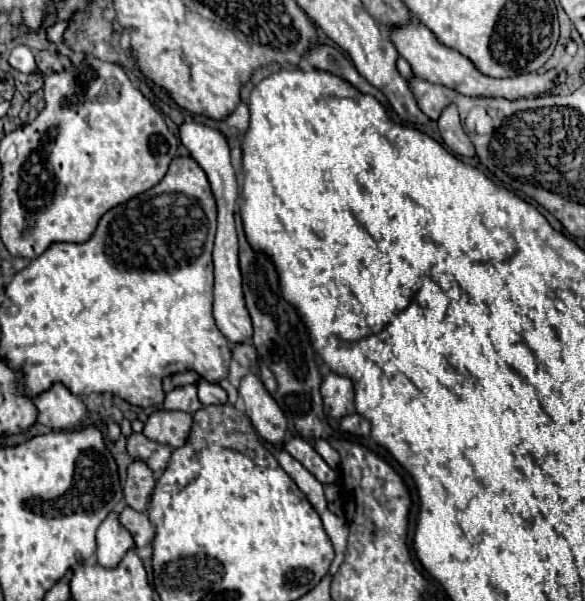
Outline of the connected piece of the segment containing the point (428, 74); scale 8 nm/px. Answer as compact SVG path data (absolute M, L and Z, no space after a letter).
M412 19L410 23L402 25L402 27L392 27L390 29L390 39L396 45L398 53L410 63L412 73L418 79L430 81L430 83L438 83L444 87L452 87L456 91L460 91L462 95L484 95L484 97L506 97L506 99L522 99L522 97L532 97L532 95L542 95L548 93L554 87L554 81L558 77L558 71L546 71L546 73L532 73L532 75L516 75L512 79L494 79L488 75L482 75L480 71L476 71L476 67L472 65L470 59L462 57L458 51L438 43L438 39L434 37L434 33L418 23L416 19Z

